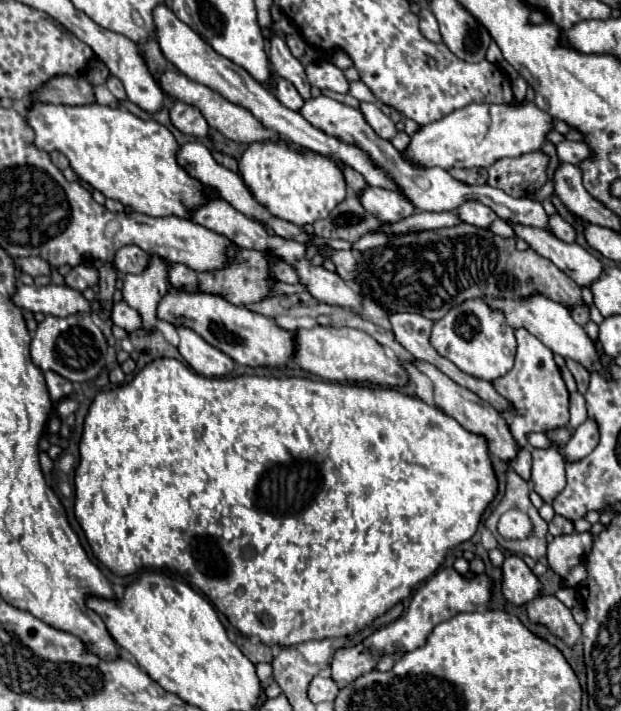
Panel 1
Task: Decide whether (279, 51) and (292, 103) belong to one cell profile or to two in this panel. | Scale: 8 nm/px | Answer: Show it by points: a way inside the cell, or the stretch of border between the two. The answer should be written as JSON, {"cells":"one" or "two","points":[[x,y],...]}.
{"cells":"two","points":[[277,79],[283,78],[292,83],[306,102]]}

